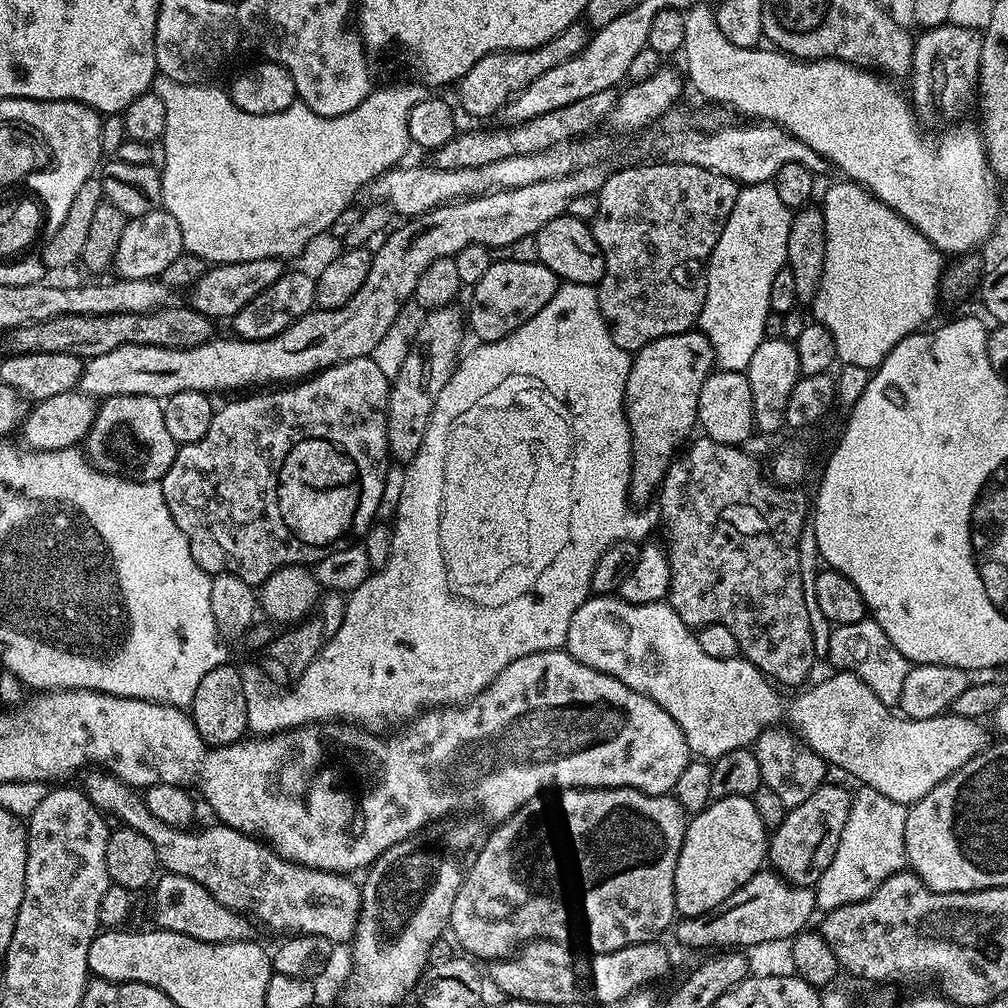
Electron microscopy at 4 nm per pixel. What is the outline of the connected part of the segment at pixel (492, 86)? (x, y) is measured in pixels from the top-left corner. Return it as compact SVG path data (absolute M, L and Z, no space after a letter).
M577 22L566 26L562 34L554 34L550 42L537 48L486 54L486 58L474 62L474 66L470 66L470 70L466 70L464 77L455 85L454 91L460 99L459 111L464 111L468 116L492 116L495 112L496 115L503 113L504 107L522 90L526 90L530 82L542 78L546 70L554 70L554 66L562 66L562 62L574 58L574 54L584 49L589 39L589 29L583 23Z

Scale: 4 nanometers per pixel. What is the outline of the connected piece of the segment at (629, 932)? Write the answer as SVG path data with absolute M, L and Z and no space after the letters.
M566 788L557 791L555 795L556 800L544 800L548 798L527 800L508 820L497 823L493 827L496 829L489 834L488 841L486 836L483 843L479 845L475 853L476 861L474 856L462 886L454 898L447 922L451 939L457 945L460 943L469 952L465 952L469 957L477 961L495 962L529 940L555 940L558 944L568 944L576 935L588 936L587 951L589 953L610 952L620 950L622 947L634 946L636 943L650 943L662 937L660 935L668 927L668 931L673 927L678 916L674 874L678 866L678 854L682 850L686 827L684 807L676 800L675 795L651 796L645 792L639 792L636 788Z

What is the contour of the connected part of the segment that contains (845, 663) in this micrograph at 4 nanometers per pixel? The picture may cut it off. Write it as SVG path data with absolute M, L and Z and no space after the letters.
M865 618L849 624L837 624L831 629L828 636L828 660L833 669L842 672L853 672L870 690L878 697L887 708L895 709L900 703L902 694L902 682L906 682L906 674L910 667L910 661L886 638L886 630L878 626L878 622L871 618Z

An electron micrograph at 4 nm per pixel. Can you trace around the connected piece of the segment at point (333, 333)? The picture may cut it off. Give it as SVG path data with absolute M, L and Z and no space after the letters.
M603 163L591 164L563 175L562 178L547 179L529 186L495 189L440 205L423 212L421 216L405 219L401 228L393 227L379 241L380 249L372 252L370 274L366 274L362 290L358 290L358 294L354 294L354 298L350 298L350 302L346 302L342 307L307 312L305 316L286 326L286 330L265 340L213 338L189 348L137 344L118 346L118 350L109 350L107 354L90 356L83 361L79 391L97 398L167 398L187 388L216 394L219 388L244 388L247 384L272 386L277 382L294 382L319 369L329 368L339 360L372 356L375 348L387 338L392 323L399 318L400 311L404 308L404 303L412 300L418 278L422 278L430 262L438 262L438 258L447 256L454 258L471 244L484 244L490 250L504 250L508 245L518 242L518 238L535 236L538 230L542 230L542 226L546 226L546 222L554 222L554 218L565 215L574 198L599 193L609 173L609 169L604 167Z

